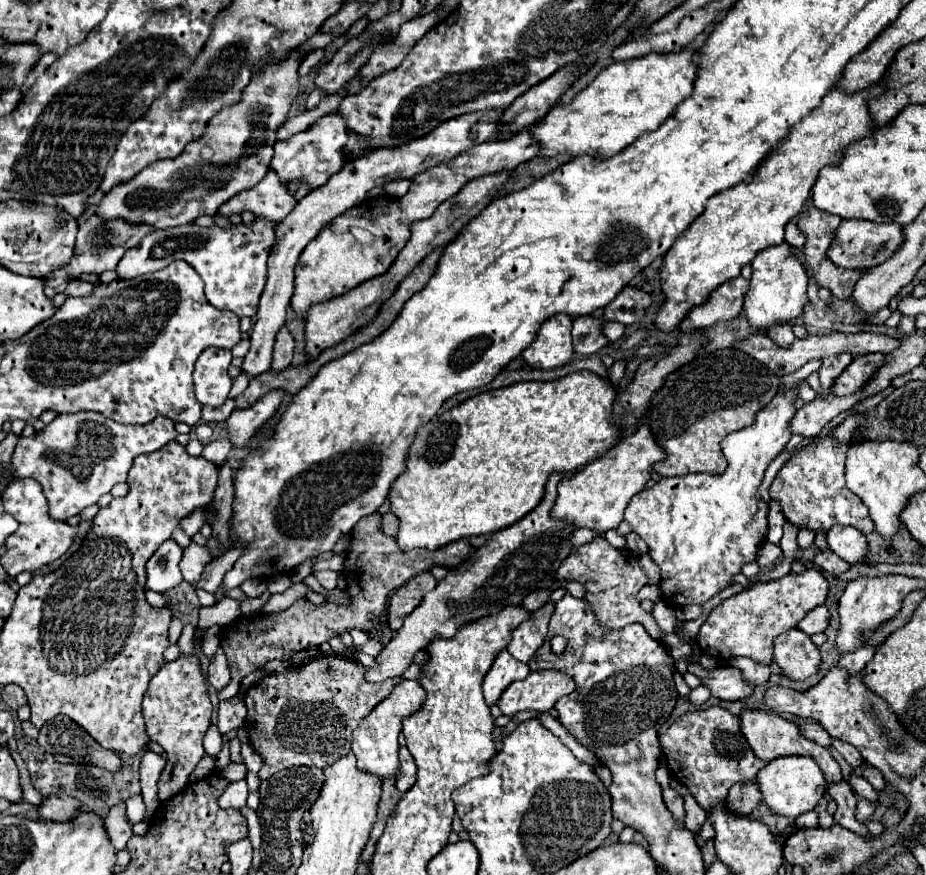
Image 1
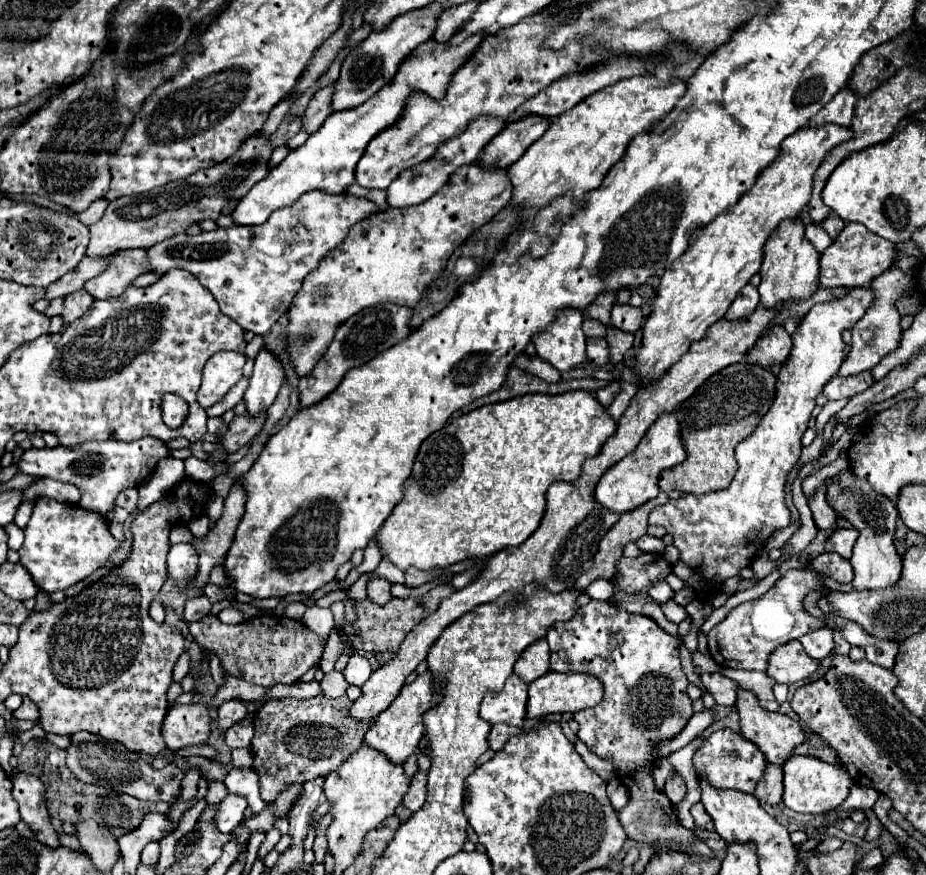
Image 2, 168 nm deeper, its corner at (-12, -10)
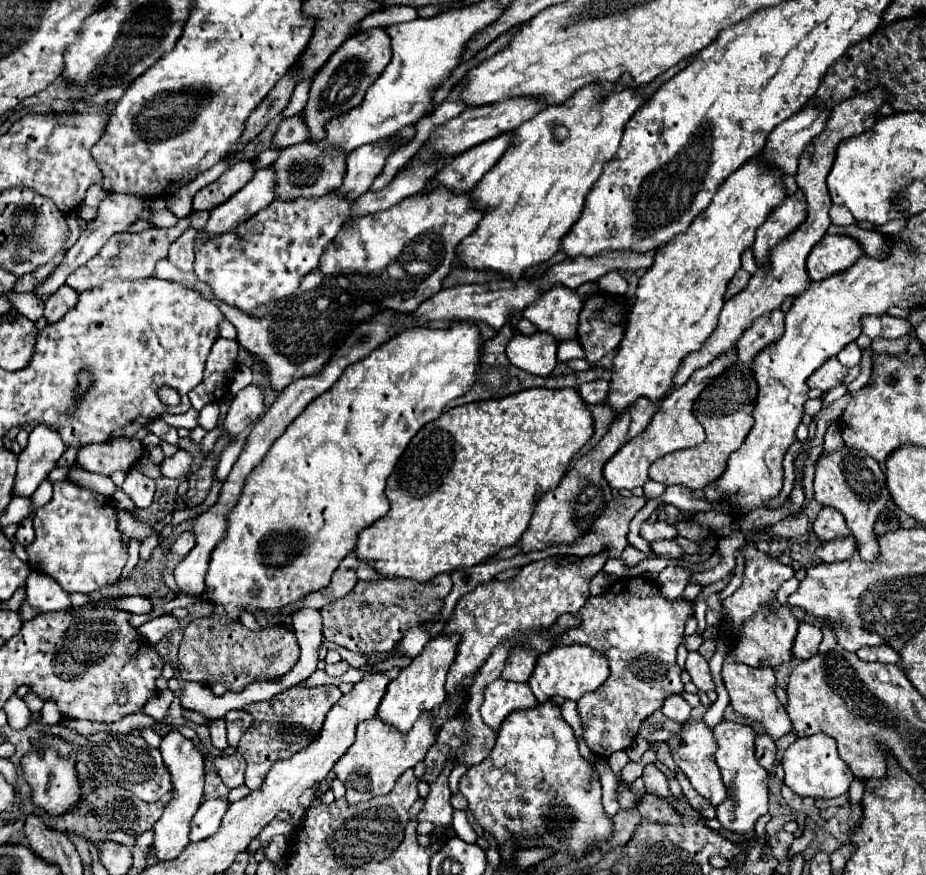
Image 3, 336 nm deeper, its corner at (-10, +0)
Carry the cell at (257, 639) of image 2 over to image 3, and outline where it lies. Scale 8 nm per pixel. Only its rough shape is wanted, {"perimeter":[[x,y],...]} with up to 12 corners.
{"perimeter":[[222,608],[192,620],[178,650],[186,682],[242,692],[294,668],[276,624],[250,632]]}

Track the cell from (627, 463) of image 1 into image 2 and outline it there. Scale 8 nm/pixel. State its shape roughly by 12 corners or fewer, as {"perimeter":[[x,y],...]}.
{"perimeter":[[674,414],[598,482],[594,500],[624,514],[656,498],[686,460]]}

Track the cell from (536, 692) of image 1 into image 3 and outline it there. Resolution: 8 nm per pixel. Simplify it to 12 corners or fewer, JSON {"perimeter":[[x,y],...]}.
{"perimeter":[[582,644],[540,654],[528,680],[538,702],[580,700],[608,678]]}

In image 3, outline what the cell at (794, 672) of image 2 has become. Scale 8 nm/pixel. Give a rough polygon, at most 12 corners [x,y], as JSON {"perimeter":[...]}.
{"perimeter":[[774,600],[742,624],[736,662],[778,666],[792,658],[798,620]]}

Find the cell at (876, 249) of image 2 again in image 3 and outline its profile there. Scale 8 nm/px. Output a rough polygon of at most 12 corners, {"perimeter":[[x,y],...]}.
{"perimeter":[[826,234],[808,254],[808,278],[850,268],[864,252],[854,238]]}

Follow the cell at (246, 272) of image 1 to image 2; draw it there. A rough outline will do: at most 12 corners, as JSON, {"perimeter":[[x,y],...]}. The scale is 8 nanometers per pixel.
{"perimeter":[[312,190],[260,226],[178,234],[150,272],[192,272],[266,334],[378,206]]}

